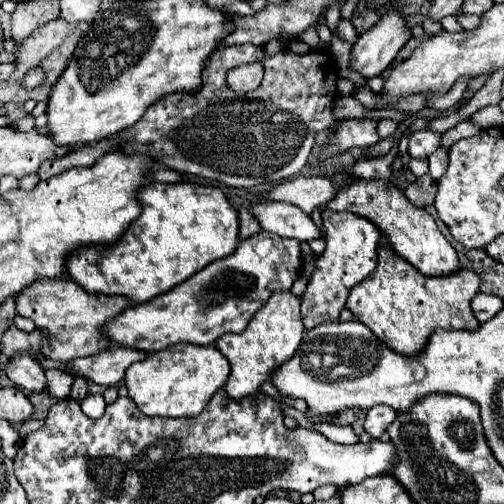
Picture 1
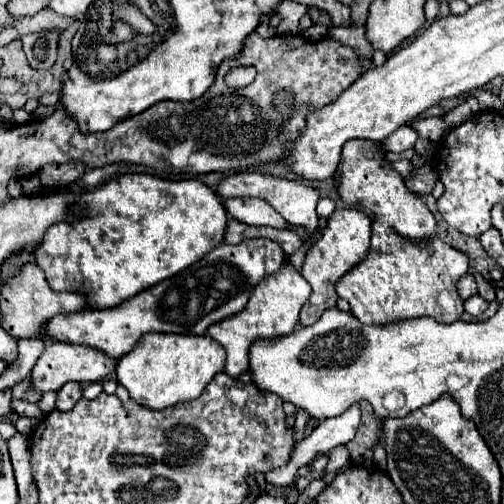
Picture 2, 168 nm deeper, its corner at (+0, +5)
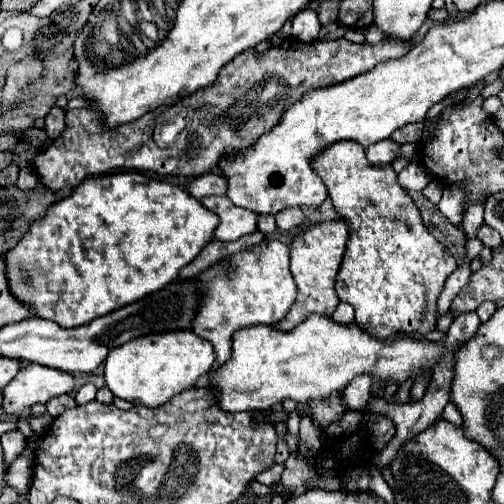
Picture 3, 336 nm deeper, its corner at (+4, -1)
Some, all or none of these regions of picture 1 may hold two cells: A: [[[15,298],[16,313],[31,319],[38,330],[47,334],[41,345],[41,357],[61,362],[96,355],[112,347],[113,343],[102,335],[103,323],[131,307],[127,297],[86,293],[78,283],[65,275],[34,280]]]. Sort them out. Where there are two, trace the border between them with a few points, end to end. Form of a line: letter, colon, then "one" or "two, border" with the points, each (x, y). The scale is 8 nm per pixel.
A: one

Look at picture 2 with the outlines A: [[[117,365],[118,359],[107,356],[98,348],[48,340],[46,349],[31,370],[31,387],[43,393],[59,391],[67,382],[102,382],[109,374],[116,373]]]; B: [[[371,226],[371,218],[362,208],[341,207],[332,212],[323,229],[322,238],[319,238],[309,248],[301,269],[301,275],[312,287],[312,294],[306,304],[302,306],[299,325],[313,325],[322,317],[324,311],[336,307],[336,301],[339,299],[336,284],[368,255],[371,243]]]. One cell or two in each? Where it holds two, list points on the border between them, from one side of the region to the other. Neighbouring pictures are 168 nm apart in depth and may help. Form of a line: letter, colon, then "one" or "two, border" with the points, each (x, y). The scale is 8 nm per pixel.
A: one
B: one

